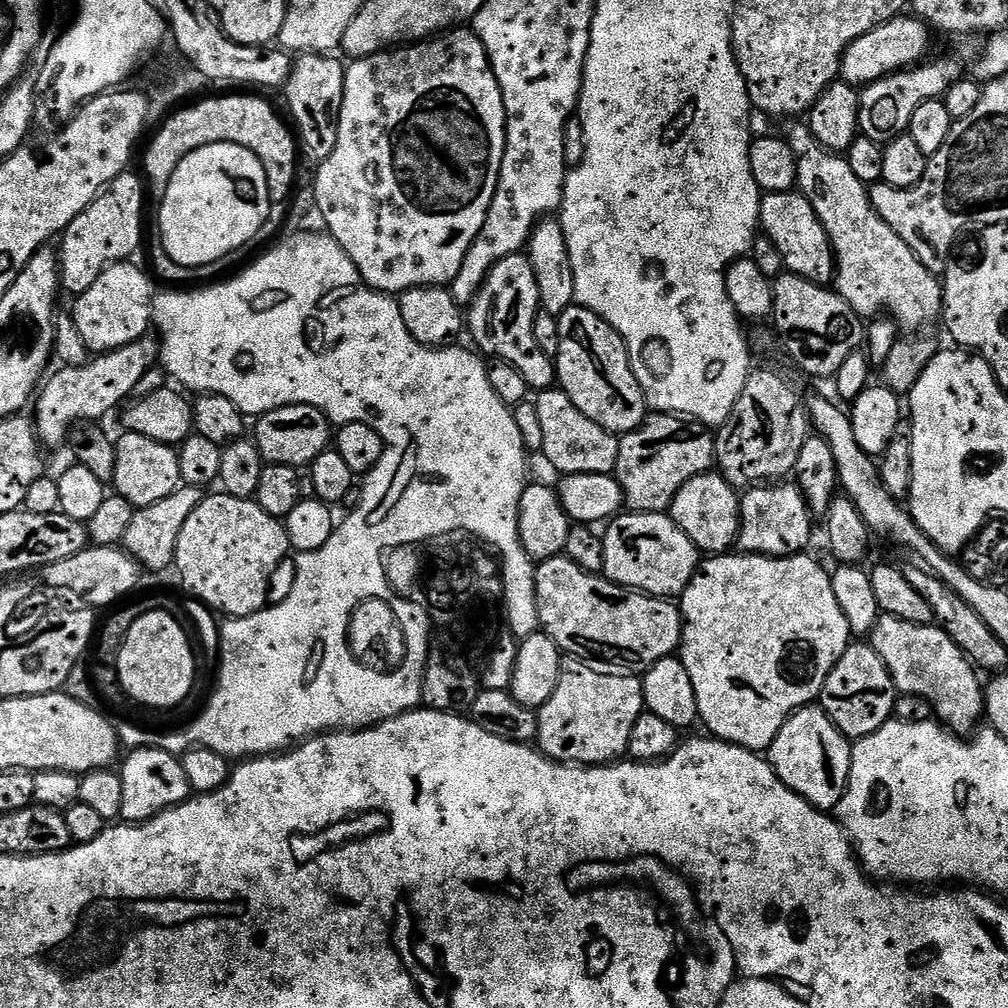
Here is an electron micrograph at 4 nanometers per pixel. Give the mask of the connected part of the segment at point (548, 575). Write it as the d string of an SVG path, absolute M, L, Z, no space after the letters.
M561 554L536 564L538 618L545 636L559 646L561 653L584 661L598 674L640 676L679 649L684 635L680 609L671 599L653 598L642 592L625 591L618 584L595 572L584 572L573 560Z

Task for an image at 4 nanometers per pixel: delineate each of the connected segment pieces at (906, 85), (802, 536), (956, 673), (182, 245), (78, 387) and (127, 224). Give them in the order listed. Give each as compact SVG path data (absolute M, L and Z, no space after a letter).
M931 60L902 72L895 72L893 76L887 76L863 88L860 92L860 135L881 146L889 144L894 137L907 133L910 118L914 118L914 110L918 110L922 102L941 99L949 86L961 79L958 61Z
M772 482L767 486L753 486L740 496L740 534L738 548L741 553L754 556L795 556L803 553L812 540L813 519L799 488L792 482Z
M881 615L870 633L870 643L880 655L899 695L921 696L932 707L935 719L961 738L977 731L984 716L982 680L980 684L972 661L943 628Z
M211 144L182 158L158 208L160 240L164 243L164 252L176 263L177 269L182 269L201 268L210 262L218 262L218 258L236 252L239 248L249 247L255 241L252 239L263 230L268 220L268 211L273 211L274 205L268 197L266 170L262 170L262 162L258 162L250 150L233 144Z
M135 340L113 352L97 355L86 366L61 367L60 372L53 371L39 389L40 401L36 404L34 415L36 439L41 445L45 449L56 448L63 440L65 443L69 439L72 429L81 422L100 422L107 412L114 411L116 407L119 409L132 396L134 386L138 386L142 374L146 374L157 363L158 344L153 340Z
M125 170L118 178L114 178L112 183L96 197L96 201L86 206L86 210L82 210L82 214L78 214L78 218L74 218L74 222L70 222L70 226L64 229L59 237L60 283L63 291L69 292L69 297L81 296L86 290L90 290L90 286L94 286L94 281L98 279L98 274L102 274L102 270L106 270L111 264L119 264L135 257L132 255L139 250L140 235L144 232L146 184L137 173L136 176L132 170Z

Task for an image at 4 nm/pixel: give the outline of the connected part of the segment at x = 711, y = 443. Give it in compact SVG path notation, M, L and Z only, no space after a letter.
M653 411L632 432L619 437L615 477L623 503L633 512L667 513L678 490L713 467L716 441L704 424Z

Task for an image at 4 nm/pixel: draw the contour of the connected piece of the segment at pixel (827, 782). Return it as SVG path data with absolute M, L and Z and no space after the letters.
M819 706L792 713L766 750L766 759L780 781L825 814L835 810L846 790L851 757L852 744L848 737L839 732Z

